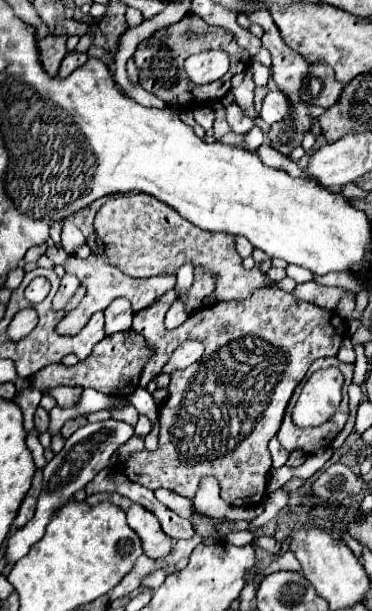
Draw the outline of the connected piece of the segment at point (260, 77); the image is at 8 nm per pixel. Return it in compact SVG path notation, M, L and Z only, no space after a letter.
M257 61L251 63L251 71L253 71L253 81L255 85L267 85L267 79L269 79L269 69Z

